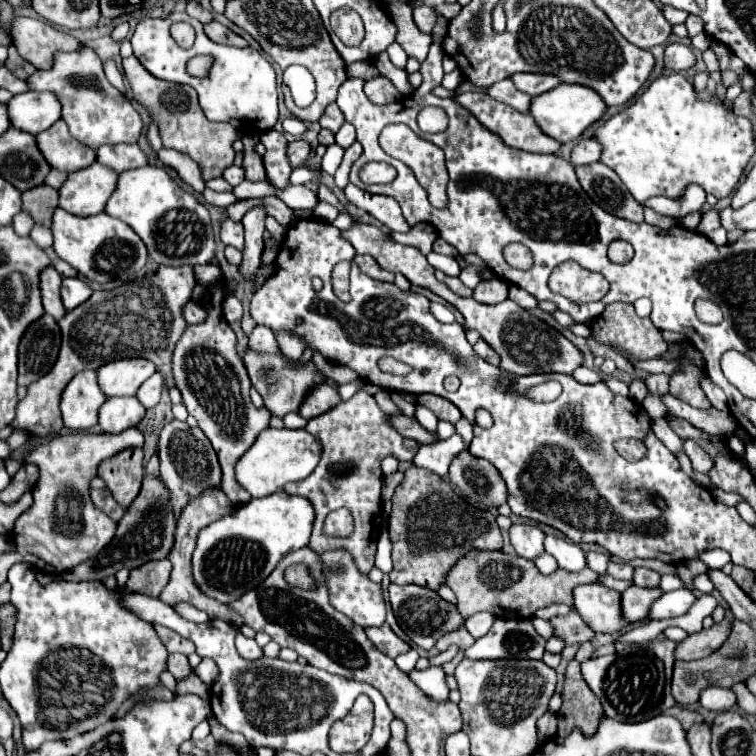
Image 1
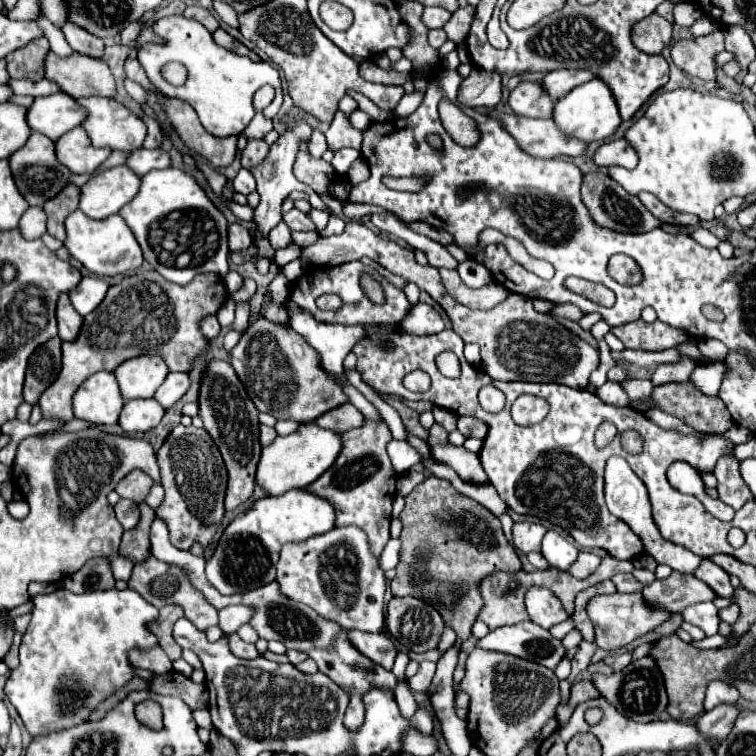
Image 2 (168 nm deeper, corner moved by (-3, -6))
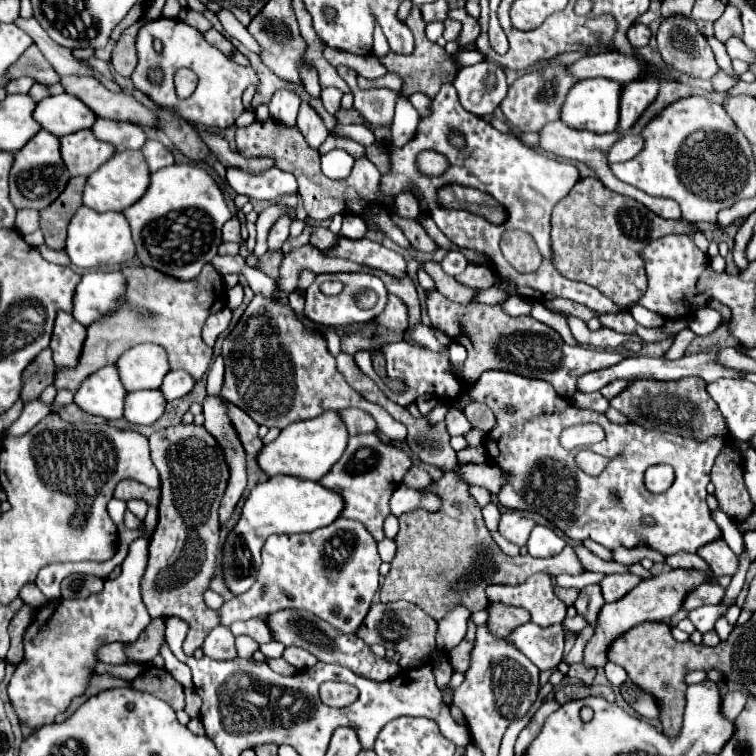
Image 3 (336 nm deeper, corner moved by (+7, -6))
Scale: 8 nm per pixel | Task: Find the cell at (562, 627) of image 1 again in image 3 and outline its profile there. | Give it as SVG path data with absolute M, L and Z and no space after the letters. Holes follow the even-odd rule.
M588 585L580 591L574 607L580 615L584 615L588 619L588 623L592 625L598 619L598 613L604 605L604 597L600 593L600 585Z

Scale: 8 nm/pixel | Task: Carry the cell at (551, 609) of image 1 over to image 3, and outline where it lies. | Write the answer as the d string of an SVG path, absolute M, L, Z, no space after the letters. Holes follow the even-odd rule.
M536 573L522 585L488 585L486 595L492 603L524 607L530 611L532 621L540 627L562 623L566 605L554 595L554 581L546 573Z

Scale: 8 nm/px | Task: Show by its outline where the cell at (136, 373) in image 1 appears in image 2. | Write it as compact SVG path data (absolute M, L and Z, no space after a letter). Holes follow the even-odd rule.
M142 355L124 361L114 371L120 393L126 401L150 399L168 375L168 367L160 357Z

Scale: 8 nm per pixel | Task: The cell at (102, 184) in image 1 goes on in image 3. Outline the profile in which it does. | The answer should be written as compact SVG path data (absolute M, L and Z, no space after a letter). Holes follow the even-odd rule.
M120 151L108 163L104 163L92 177L86 181L84 189L84 205L96 211L124 211L126 207L134 205L150 185L150 169L142 151Z

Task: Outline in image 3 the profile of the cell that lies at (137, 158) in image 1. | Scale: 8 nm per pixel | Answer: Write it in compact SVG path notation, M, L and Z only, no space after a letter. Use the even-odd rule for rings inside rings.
M148 141L142 147L142 153L144 153L146 161L148 161L150 171L158 171L158 169L164 169L168 165L174 165L172 151L168 151L160 141Z

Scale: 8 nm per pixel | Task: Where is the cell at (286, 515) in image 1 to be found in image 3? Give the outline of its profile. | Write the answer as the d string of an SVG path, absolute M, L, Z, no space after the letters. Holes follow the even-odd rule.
M276 475L264 483L258 483L250 491L244 513L224 545L224 581L230 591L234 595L240 595L248 591L248 587L252 587L252 583L256 581L256 571L260 569L260 549L268 535L314 531L336 521L342 509L342 495L314 481L304 481L290 475Z

